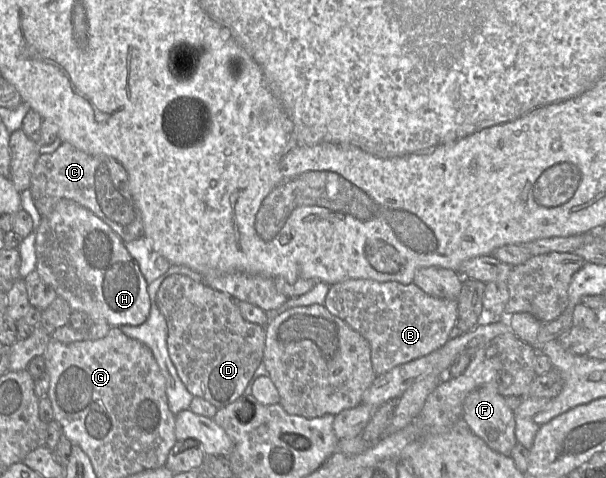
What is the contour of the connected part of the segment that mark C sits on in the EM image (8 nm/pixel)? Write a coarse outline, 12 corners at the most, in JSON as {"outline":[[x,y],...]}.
{"outline":[[62,142],[40,154],[33,203],[61,199],[104,221],[124,243],[144,235],[128,174],[114,158]]}

